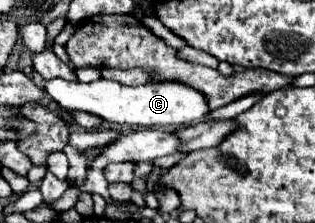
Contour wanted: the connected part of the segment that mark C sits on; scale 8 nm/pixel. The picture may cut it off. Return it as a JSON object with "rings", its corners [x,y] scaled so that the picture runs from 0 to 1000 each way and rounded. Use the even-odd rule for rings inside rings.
{"rings":[[[194,345],[143,354],[143,408],[213,498],[263,498],[308,516],[346,552],[416,561],[416,570],[594,570],[619,561],[663,507],[657,444],[613,390],[581,372],[467,372],[441,390],[403,390],[371,363],[308,354],[289,372],[213,363]]]}

